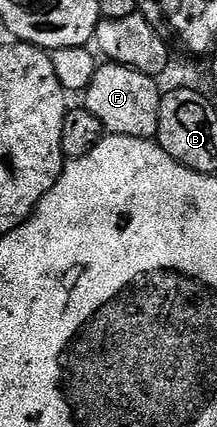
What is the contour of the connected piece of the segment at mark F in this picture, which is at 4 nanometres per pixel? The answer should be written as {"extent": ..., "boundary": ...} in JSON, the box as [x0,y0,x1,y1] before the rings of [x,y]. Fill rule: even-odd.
{"extent":[83,62,163,140],"boundary":[[[106,62],[98,66],[95,77],[91,77],[91,85],[83,93],[83,105],[95,113],[95,117],[99,117],[108,134],[156,140],[163,94],[162,88],[157,88],[157,83],[154,76],[144,75],[118,63]]]}

